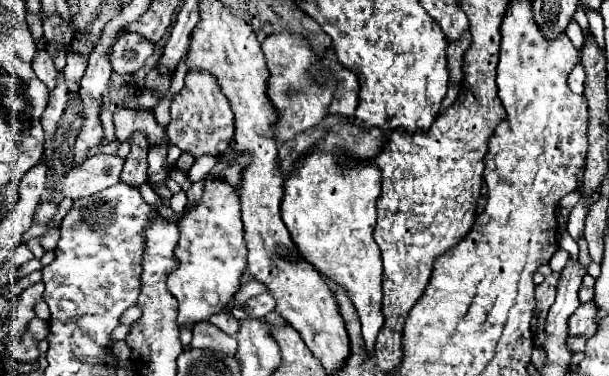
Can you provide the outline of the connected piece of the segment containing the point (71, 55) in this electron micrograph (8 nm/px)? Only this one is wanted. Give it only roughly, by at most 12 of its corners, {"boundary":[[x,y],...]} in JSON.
{"boundary":[[68,52],[64,76],[80,82],[88,54]]}

